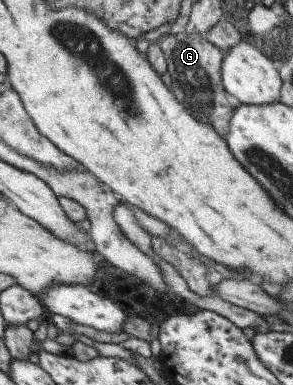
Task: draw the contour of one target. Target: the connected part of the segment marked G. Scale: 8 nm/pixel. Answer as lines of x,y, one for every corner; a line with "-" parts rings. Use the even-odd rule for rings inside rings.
180,33
164,37
159,44
162,57
166,59
170,89
176,101
182,101
183,107
194,119
210,123
216,135
224,137
228,133
230,116
235,111
236,102
226,94
220,79
220,50
213,47
203,36
188,36

